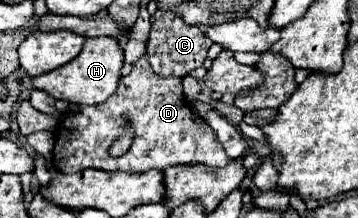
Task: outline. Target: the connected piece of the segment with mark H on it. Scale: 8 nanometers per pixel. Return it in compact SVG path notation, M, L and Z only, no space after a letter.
M94 37L94 39L86 39L80 55L74 61L62 65L60 69L54 69L52 73L34 77L32 85L34 89L46 91L54 99L62 99L78 105L96 105L106 101L116 91L122 65L124 65L124 51L118 45L118 41L112 37Z

